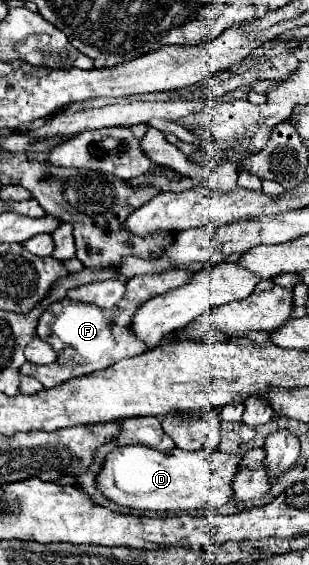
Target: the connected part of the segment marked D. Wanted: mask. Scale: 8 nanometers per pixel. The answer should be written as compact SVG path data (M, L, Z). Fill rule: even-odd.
M147 446L115 448L103 470L97 476L97 488L113 502L137 510L153 512L187 512L221 508L231 500L231 480L239 470L241 456L219 450L185 452L173 448L169 454L157 452Z

